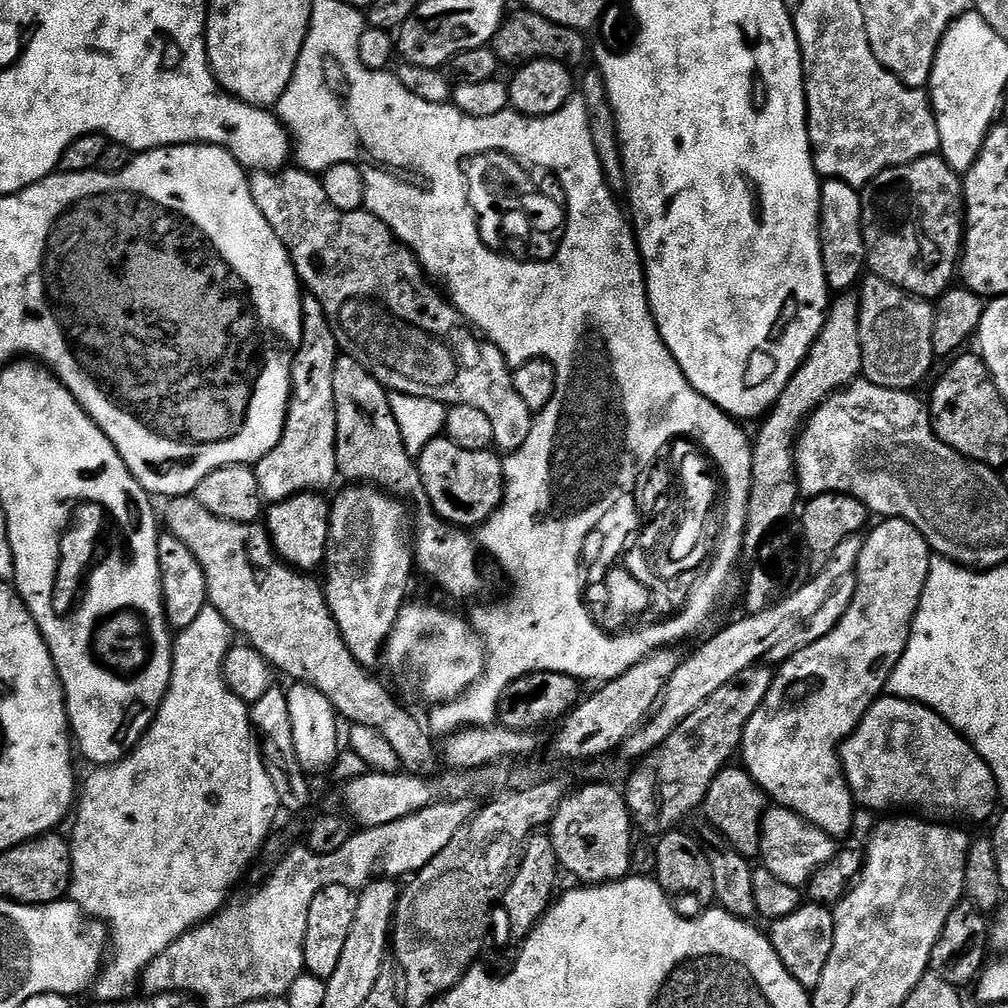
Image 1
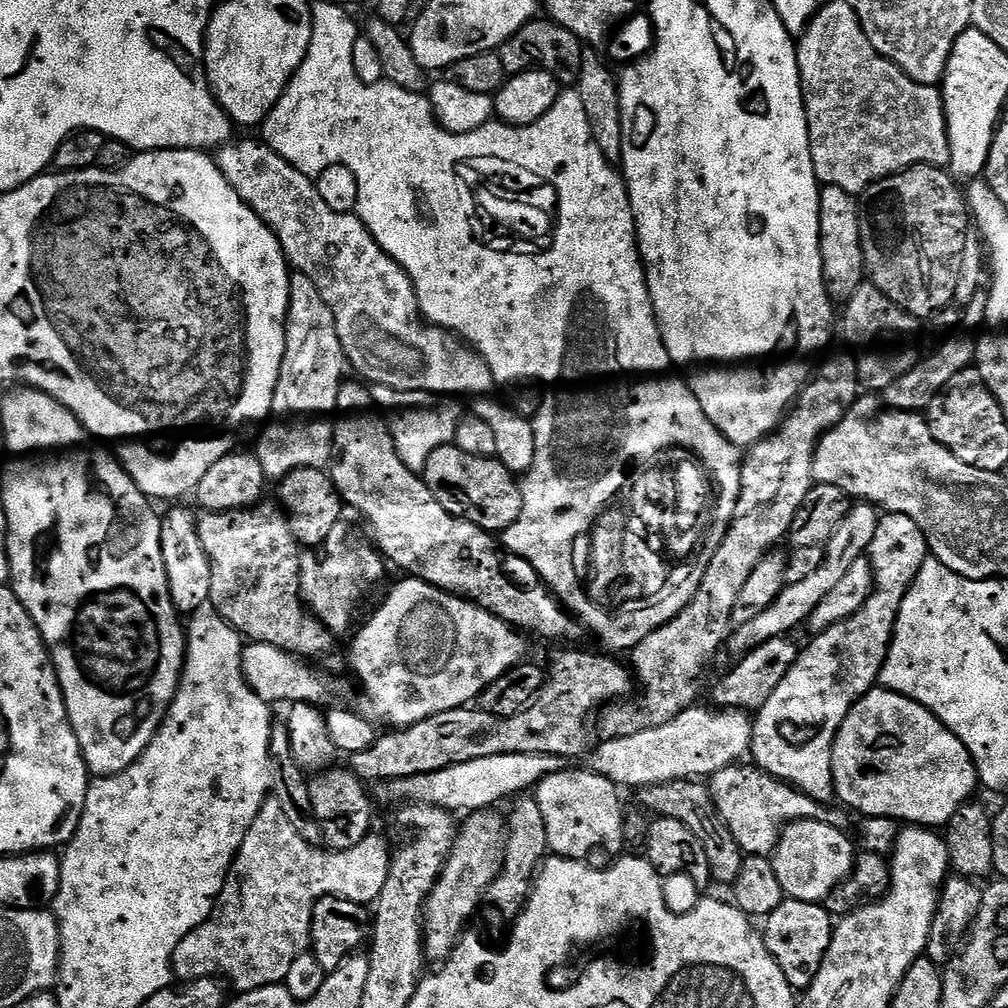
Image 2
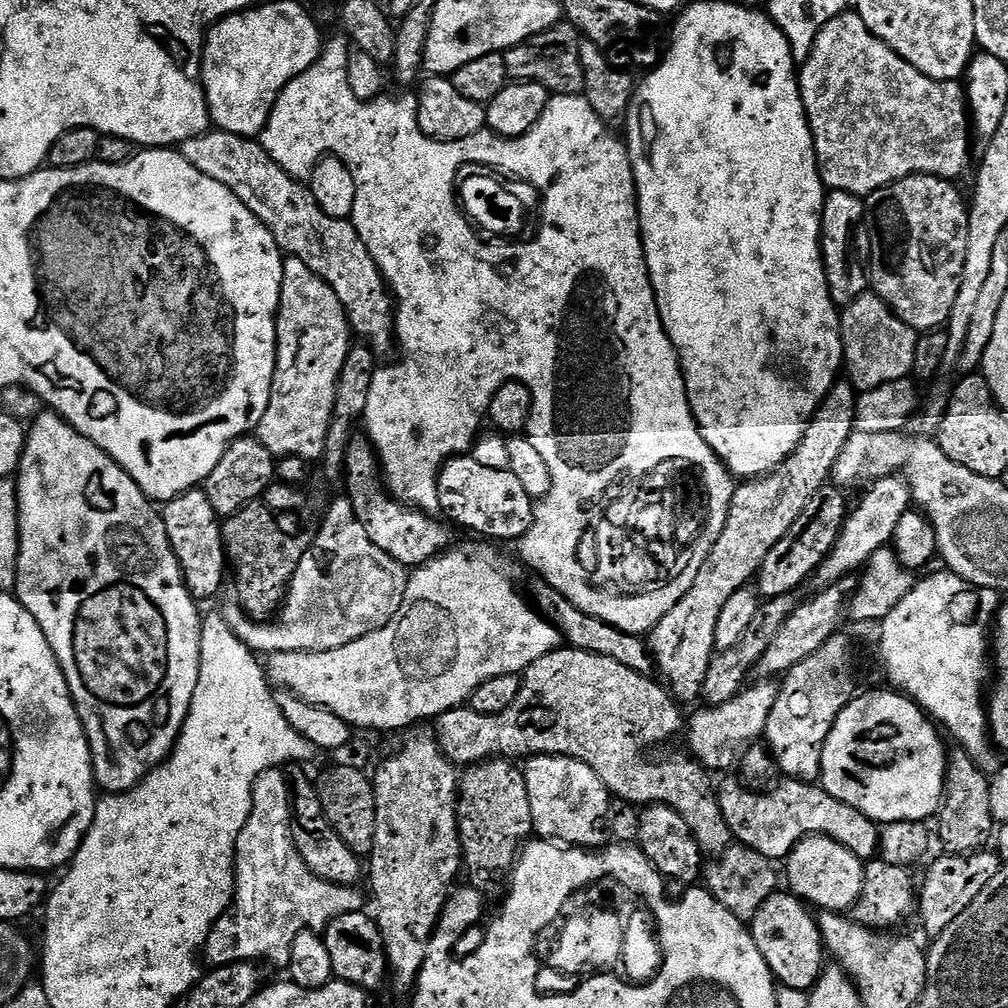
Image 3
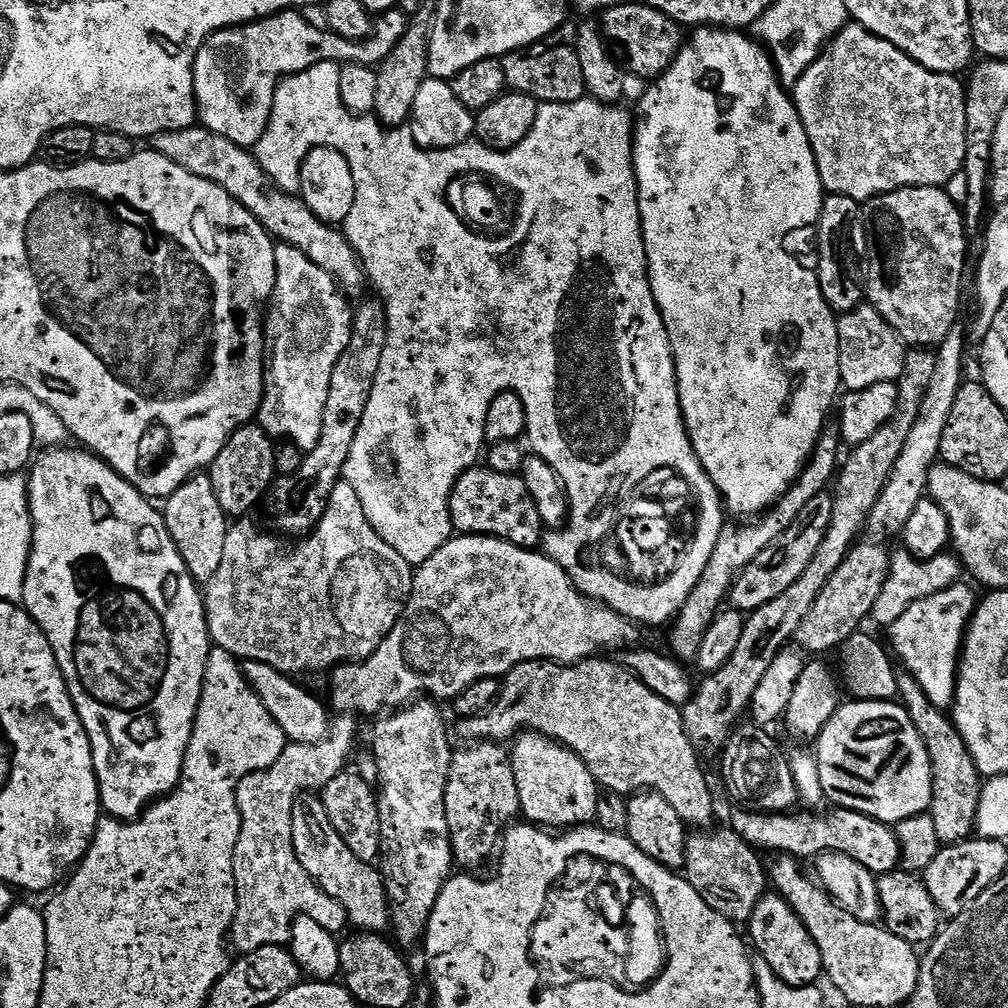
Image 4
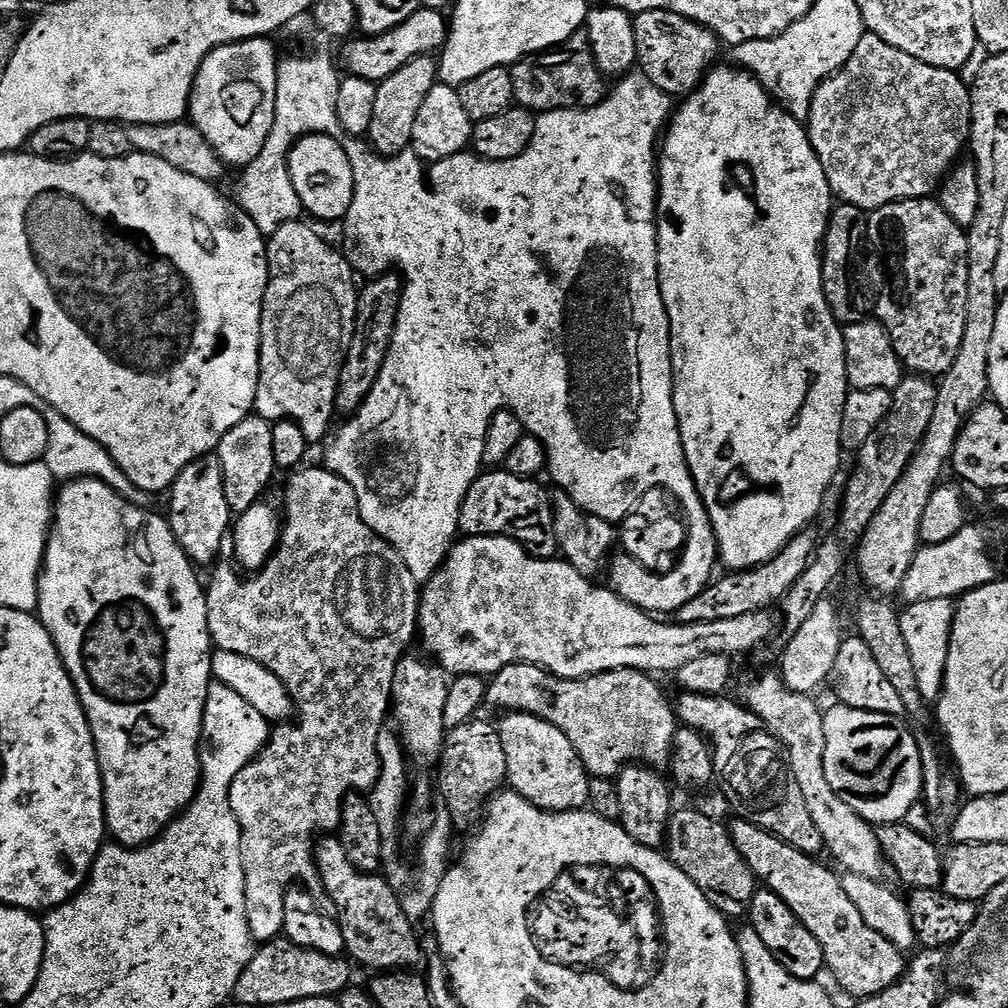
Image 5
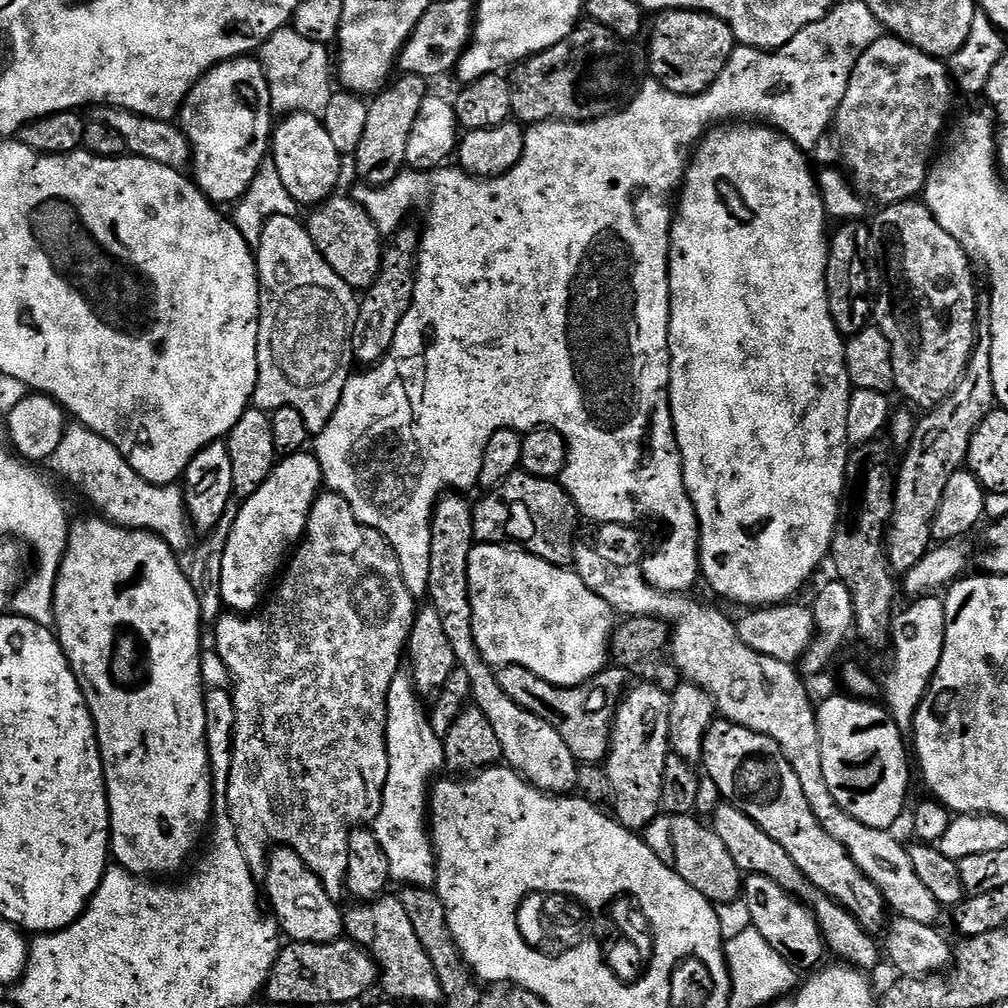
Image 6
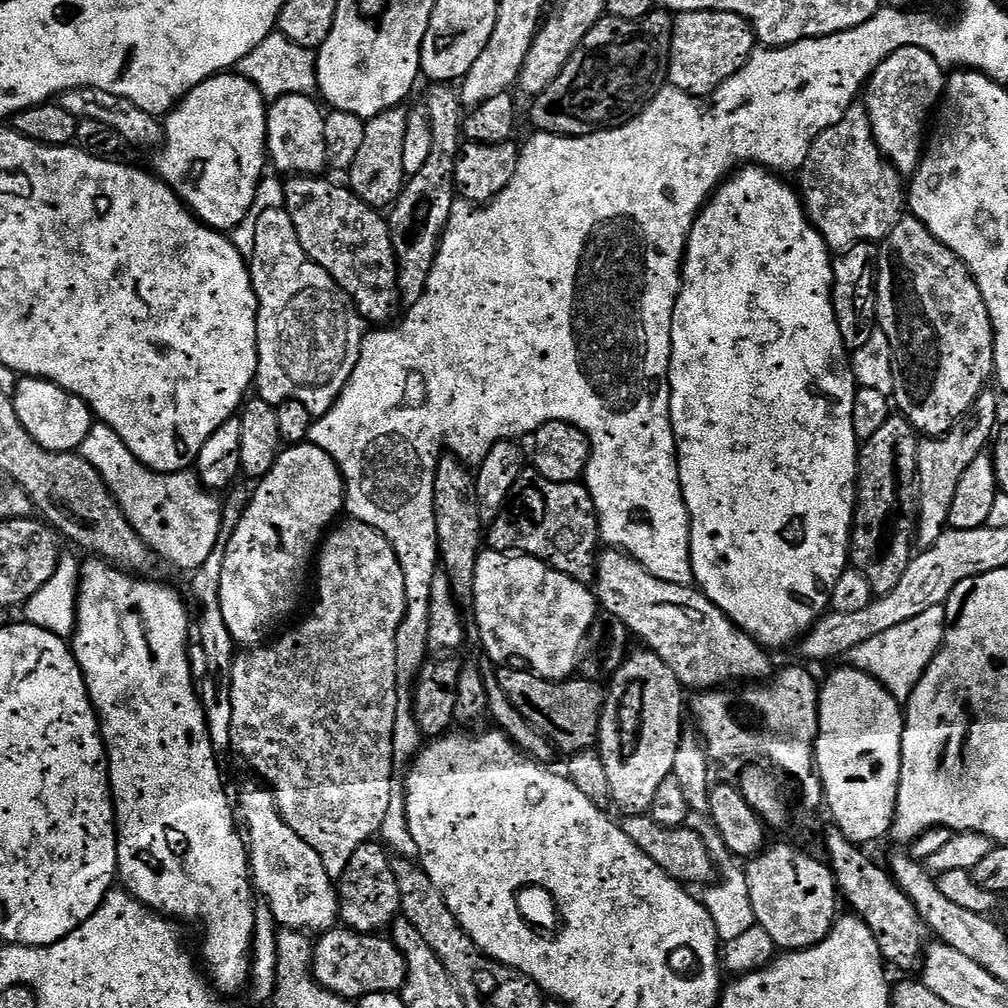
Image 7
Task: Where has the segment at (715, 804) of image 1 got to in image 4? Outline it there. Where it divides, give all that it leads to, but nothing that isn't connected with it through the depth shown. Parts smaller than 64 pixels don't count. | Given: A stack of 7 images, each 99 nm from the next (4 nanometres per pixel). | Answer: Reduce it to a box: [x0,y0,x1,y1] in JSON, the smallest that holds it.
[730,807,901,877]

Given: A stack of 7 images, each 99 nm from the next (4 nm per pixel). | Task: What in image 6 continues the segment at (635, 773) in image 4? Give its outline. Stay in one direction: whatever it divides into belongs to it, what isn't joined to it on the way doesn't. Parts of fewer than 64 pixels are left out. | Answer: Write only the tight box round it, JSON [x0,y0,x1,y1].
[497,666,629,765]

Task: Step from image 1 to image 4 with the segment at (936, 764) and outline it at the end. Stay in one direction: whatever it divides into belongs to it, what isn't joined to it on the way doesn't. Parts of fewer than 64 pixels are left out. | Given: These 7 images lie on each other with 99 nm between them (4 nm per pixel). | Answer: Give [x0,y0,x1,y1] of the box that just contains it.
[814,700,932,826]

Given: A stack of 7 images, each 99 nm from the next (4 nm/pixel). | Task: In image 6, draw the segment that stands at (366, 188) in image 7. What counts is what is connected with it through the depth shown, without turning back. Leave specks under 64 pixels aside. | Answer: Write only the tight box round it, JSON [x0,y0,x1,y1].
[354,74,430,188]

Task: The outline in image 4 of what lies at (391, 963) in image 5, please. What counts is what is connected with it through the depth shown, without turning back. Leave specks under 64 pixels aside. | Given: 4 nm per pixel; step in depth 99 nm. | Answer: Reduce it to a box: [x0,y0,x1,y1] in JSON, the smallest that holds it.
[292,794,392,934]

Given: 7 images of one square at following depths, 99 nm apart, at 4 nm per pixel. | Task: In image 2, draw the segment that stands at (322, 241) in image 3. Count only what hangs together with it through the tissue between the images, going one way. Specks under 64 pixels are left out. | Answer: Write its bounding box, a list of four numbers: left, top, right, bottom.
[214,139,494,396]

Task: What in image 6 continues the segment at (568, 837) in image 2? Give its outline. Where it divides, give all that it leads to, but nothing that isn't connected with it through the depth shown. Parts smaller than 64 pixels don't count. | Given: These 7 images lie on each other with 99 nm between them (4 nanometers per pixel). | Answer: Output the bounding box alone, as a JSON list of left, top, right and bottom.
[427,494,581,796]

